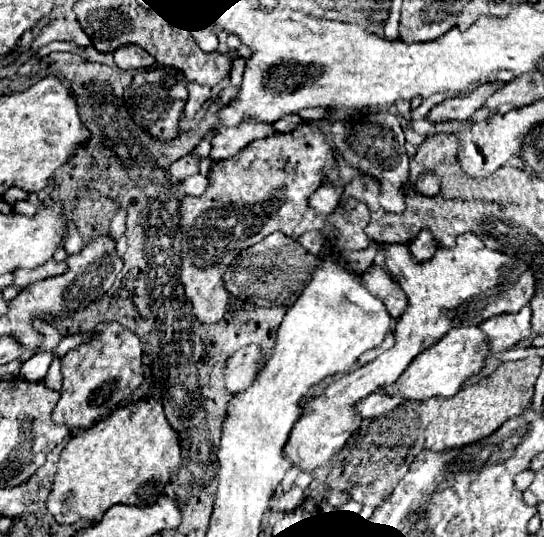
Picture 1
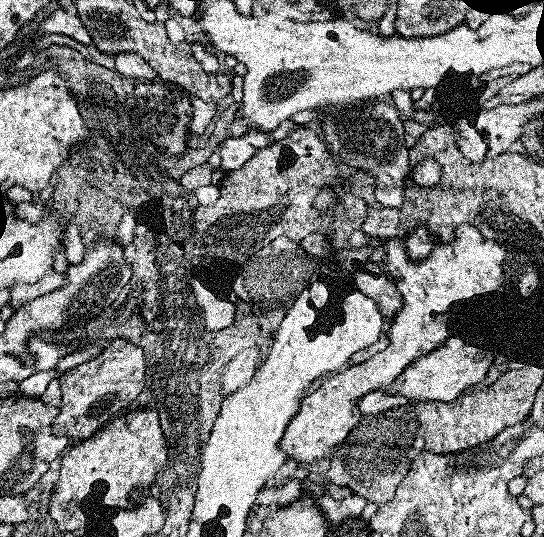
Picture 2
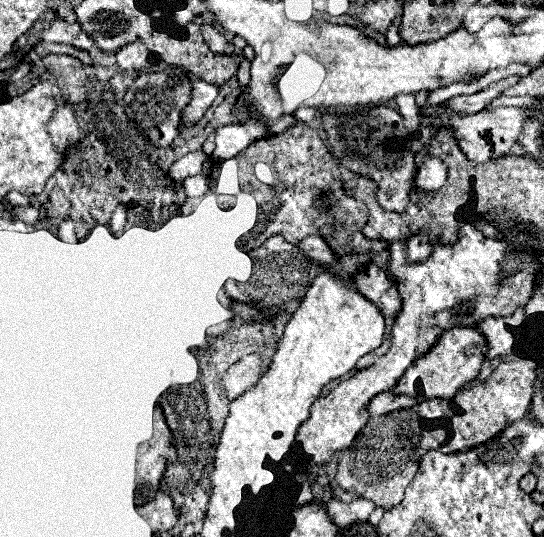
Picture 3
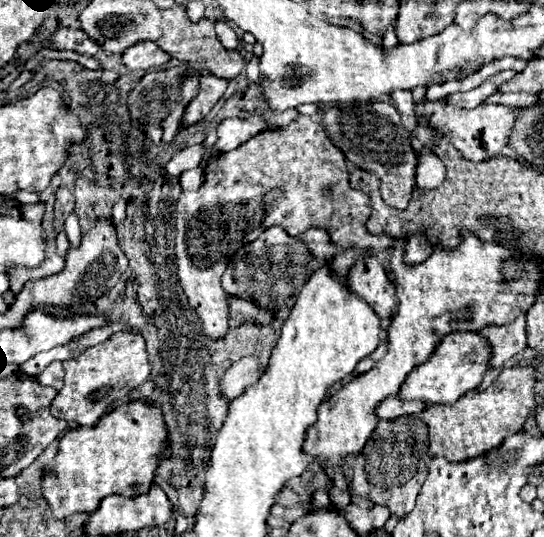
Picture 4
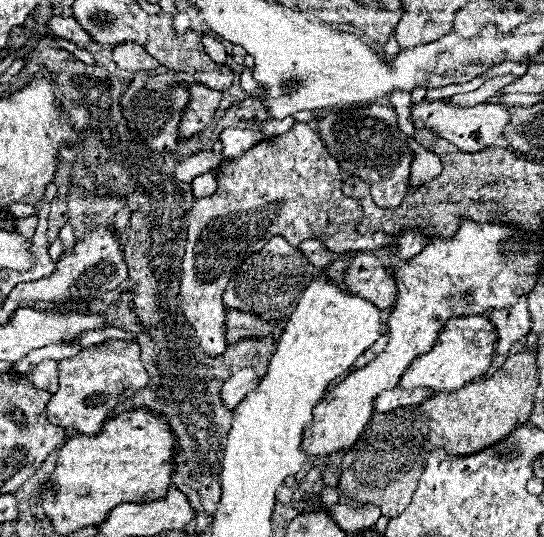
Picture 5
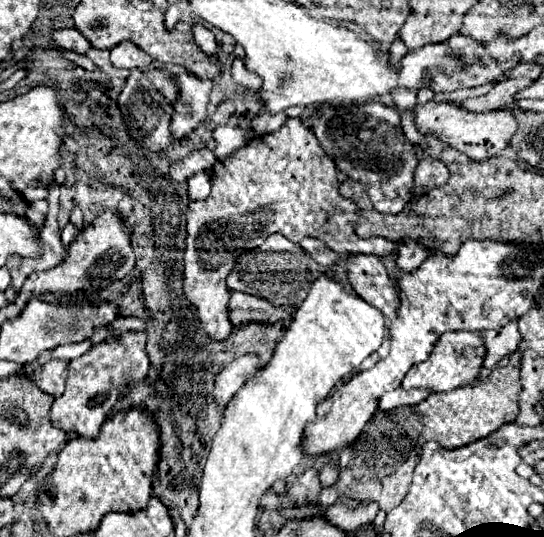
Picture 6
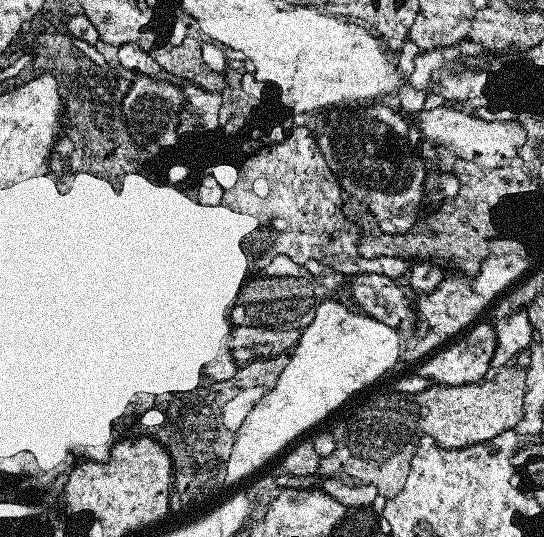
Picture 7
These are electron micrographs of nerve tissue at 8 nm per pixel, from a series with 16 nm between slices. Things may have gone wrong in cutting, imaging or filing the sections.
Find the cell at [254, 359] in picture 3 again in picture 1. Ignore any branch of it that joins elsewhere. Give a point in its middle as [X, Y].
[238, 372]

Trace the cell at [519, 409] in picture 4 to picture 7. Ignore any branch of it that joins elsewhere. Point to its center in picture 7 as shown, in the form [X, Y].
[377, 448]

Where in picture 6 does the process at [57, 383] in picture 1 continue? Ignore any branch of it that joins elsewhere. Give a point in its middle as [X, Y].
[50, 378]

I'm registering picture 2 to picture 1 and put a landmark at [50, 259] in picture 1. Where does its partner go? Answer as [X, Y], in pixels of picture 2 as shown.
[50, 271]

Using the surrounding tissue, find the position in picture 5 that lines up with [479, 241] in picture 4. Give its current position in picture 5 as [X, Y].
[475, 223]

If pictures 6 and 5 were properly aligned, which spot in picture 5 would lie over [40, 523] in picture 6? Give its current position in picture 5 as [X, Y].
[41, 520]

